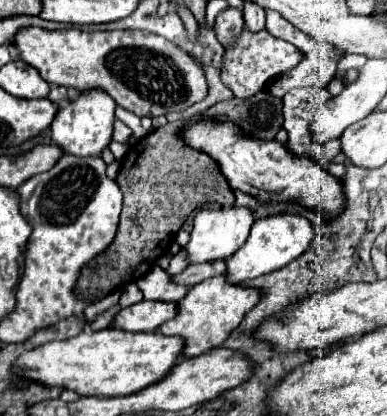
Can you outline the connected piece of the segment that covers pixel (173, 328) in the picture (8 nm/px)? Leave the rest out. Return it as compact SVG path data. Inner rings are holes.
M224 274L214 276L196 284L188 292L188 296L182 298L182 302L178 302L178 316L164 322L158 330L162 334L174 334L186 340L182 358L198 356L216 346L222 346L224 340L230 336L230 332L242 322L242 316L246 316L246 312L250 312L250 308L254 308L258 300L262 300L262 292L258 292L258 288L244 288L240 284L230 284Z

